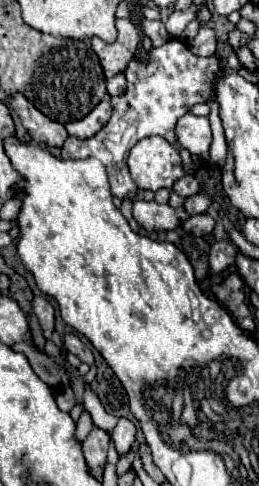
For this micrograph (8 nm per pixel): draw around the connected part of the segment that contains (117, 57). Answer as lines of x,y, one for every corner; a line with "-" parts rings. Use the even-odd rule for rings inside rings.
117,19
117,31
119,31
119,35
117,35
115,43
105,43
99,37
91,39
93,51
99,57
105,77
123,73
127,69
129,61
133,59
133,55
139,47
139,41
141,41
137,27
129,19

